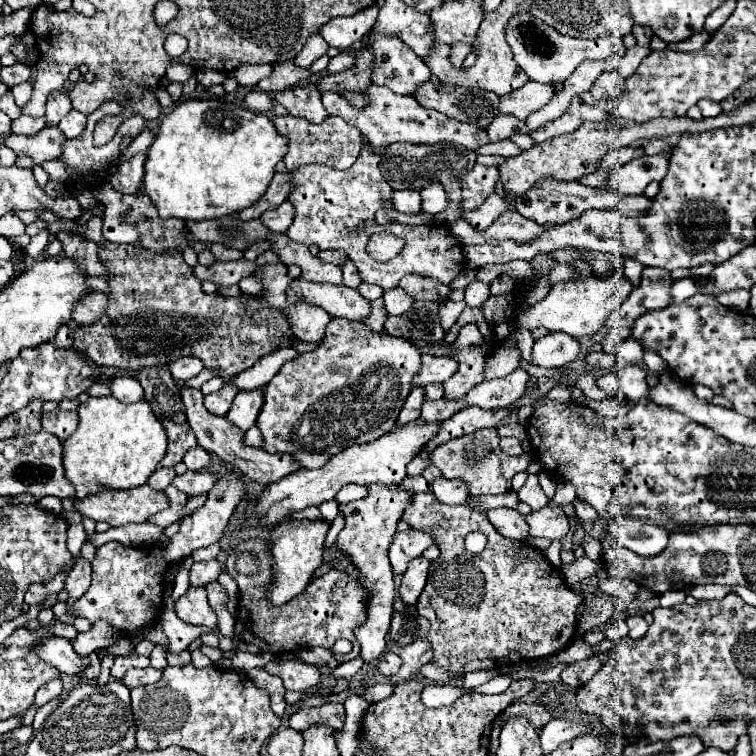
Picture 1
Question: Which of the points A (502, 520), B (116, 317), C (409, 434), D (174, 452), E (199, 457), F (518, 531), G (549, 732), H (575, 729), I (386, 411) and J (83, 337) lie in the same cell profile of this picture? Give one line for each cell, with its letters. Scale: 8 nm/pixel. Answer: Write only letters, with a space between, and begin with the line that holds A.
A F
B J
C
D
E
G H
I

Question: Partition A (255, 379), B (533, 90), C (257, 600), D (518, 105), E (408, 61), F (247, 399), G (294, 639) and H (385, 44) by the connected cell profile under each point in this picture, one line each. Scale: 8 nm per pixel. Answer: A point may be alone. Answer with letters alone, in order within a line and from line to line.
A
B D
C G
E H
F

